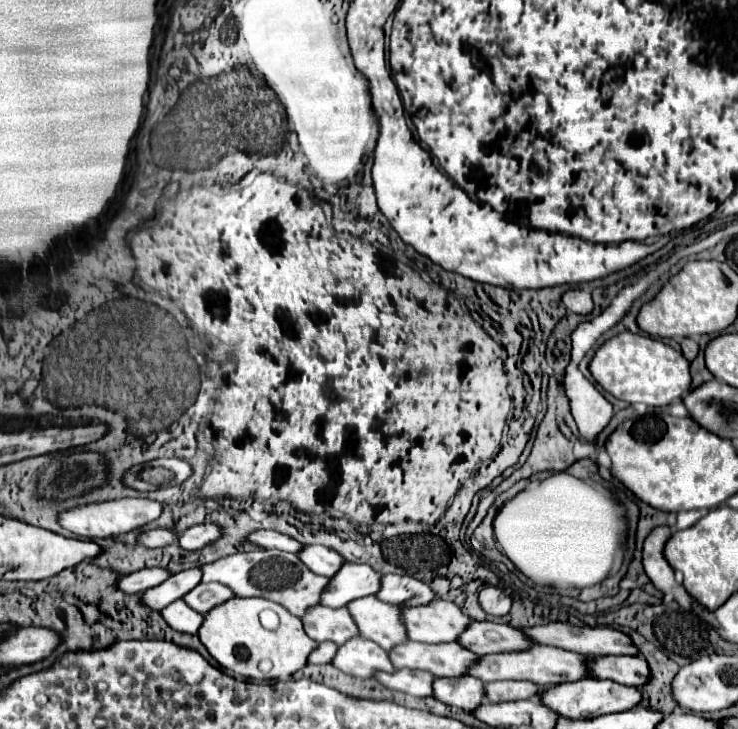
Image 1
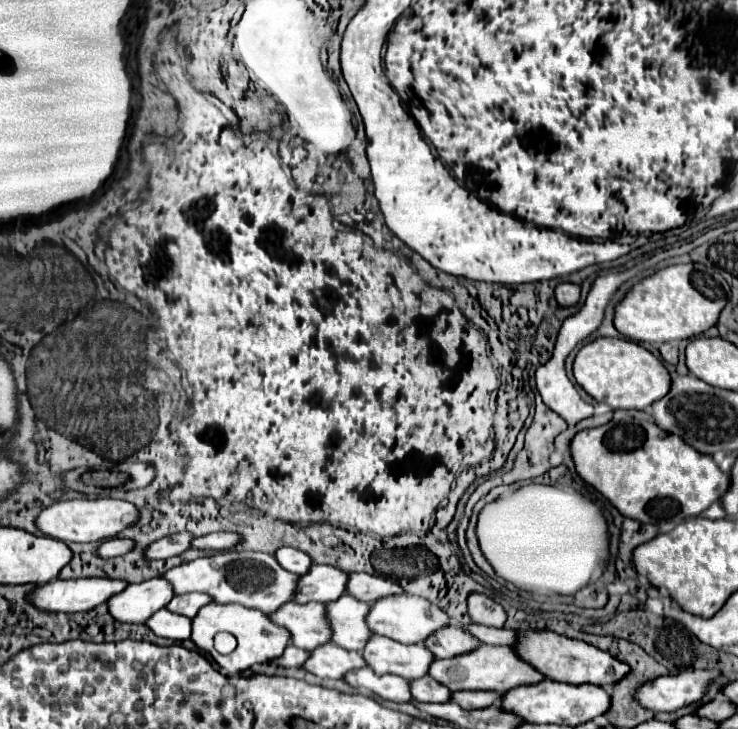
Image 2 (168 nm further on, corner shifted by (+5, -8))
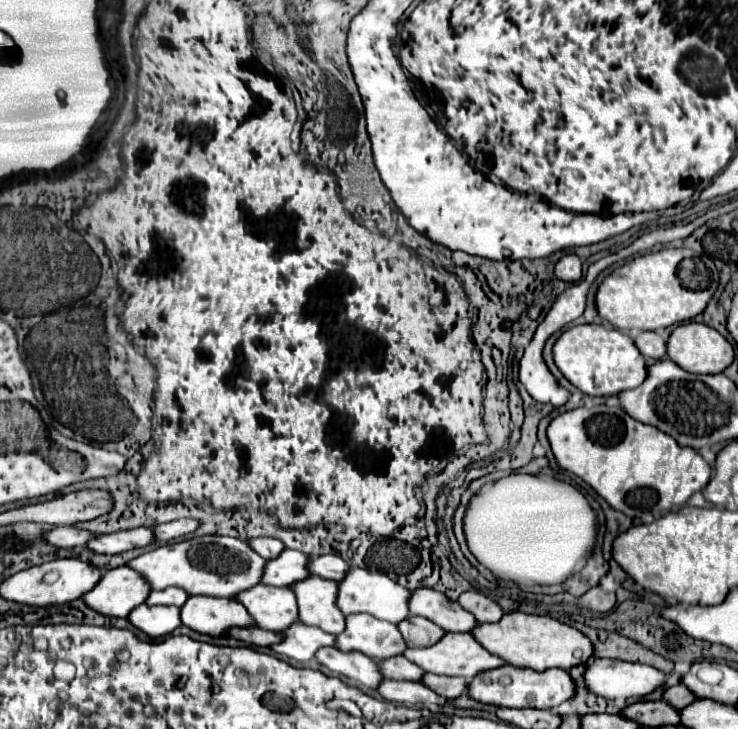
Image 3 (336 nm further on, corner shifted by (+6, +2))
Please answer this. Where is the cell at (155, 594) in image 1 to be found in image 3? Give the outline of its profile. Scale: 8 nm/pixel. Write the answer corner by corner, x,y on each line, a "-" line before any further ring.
123,565
123,567
115,567
115,569
105,571
105,575
101,575
101,581
97,581
97,585
91,589
91,593
85,593
85,597
81,597
81,599
85,605
89,605
93,611
97,611
101,615
127,617
131,609
145,603
149,591
151,589
149,589
147,581
139,573
135,573
133,569

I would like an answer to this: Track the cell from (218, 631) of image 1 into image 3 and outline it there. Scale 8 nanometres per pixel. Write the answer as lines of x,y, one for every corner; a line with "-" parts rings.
205,595
187,597
185,605
181,607
181,621
193,631
209,635
223,635
227,627
233,625
239,627
253,625
251,615
239,601

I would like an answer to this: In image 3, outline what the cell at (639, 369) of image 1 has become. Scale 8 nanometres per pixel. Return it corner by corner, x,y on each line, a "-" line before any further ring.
595,323
575,325
563,331
553,345
553,361
565,379
585,395
607,397
625,389
635,389
647,375
645,357
637,351
629,335

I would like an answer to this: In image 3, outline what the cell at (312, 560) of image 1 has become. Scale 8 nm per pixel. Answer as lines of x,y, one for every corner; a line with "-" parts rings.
253,537
253,539
247,541
247,545
265,559
273,559
285,549
285,545
279,539
273,539
273,537

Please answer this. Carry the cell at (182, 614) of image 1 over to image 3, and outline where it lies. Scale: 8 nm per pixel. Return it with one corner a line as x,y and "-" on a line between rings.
137,605
133,613
127,617
139,631
149,635
151,639
169,635
173,629
181,625
179,609
177,607
149,607
149,605

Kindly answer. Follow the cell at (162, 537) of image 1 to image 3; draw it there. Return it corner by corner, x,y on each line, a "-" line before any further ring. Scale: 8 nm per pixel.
53,527
51,531
43,533
43,539
47,543
51,543
53,547
83,547
89,539
93,539
97,535
89,533
89,531
83,531
83,529
77,529
77,527

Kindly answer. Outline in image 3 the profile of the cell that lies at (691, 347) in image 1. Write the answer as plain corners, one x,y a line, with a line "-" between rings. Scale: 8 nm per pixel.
643,331
633,337
633,343
649,361
659,361
665,357
665,339
655,331

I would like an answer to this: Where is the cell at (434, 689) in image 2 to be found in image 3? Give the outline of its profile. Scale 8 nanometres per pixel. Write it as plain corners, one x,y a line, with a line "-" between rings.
391,657
389,661
377,661
381,665
381,673
385,673
385,679
403,679
403,681
419,681
423,677
423,671
401,657

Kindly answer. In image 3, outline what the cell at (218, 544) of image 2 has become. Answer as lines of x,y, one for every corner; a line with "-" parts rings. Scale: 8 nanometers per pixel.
177,519
177,521
169,521
169,523
159,523
153,527
153,539
169,543
177,537
193,533
195,529
197,529
197,521
193,521
193,519

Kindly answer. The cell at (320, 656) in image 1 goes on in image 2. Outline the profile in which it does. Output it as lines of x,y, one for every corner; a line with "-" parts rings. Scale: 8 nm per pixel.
288,645
284,655
274,663
280,665
280,667
302,667
302,663
306,663
308,655
310,655
308,651
302,651
302,649
294,647
294,645

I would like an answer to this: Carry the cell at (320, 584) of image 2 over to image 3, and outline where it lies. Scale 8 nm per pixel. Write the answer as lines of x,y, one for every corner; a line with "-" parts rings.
285,549
275,559
265,563
265,577
261,577
263,585
287,587
295,581
301,581
309,575
307,571
307,555
301,551

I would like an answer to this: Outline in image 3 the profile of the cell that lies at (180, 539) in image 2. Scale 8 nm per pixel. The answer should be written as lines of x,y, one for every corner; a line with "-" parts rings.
147,527
139,529
129,529
129,531
117,531
117,533
107,533
107,535
97,535
89,545
85,545
93,553
123,553
135,547
145,547
153,543
153,531

